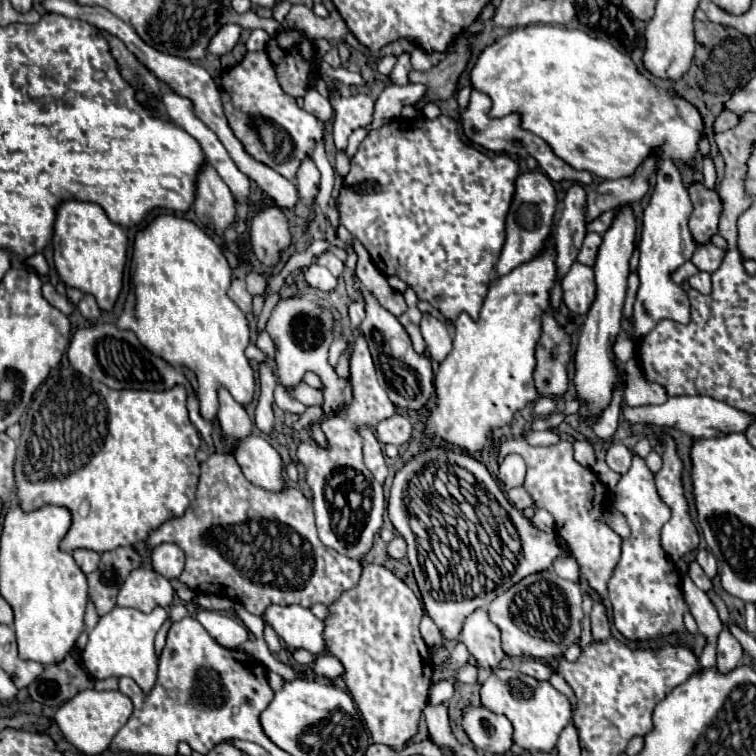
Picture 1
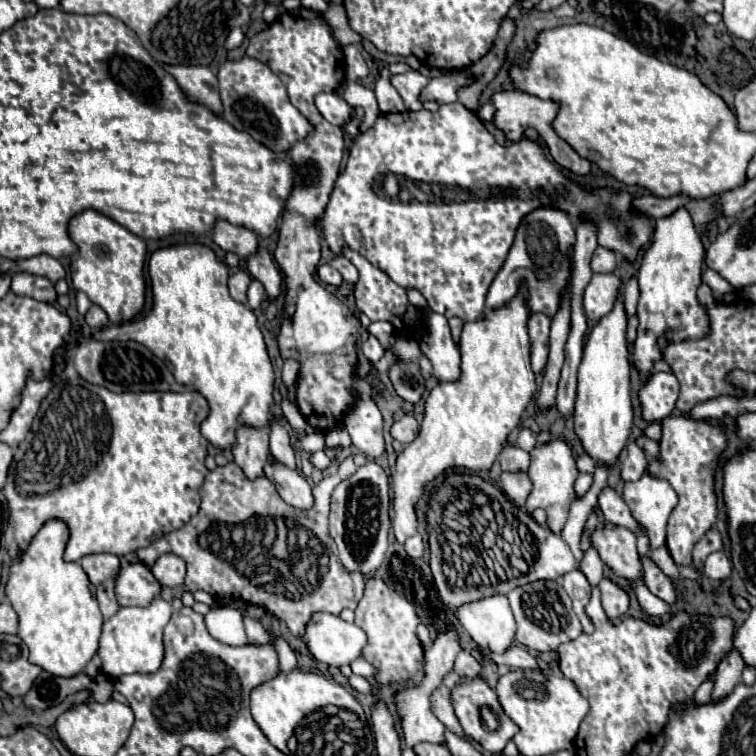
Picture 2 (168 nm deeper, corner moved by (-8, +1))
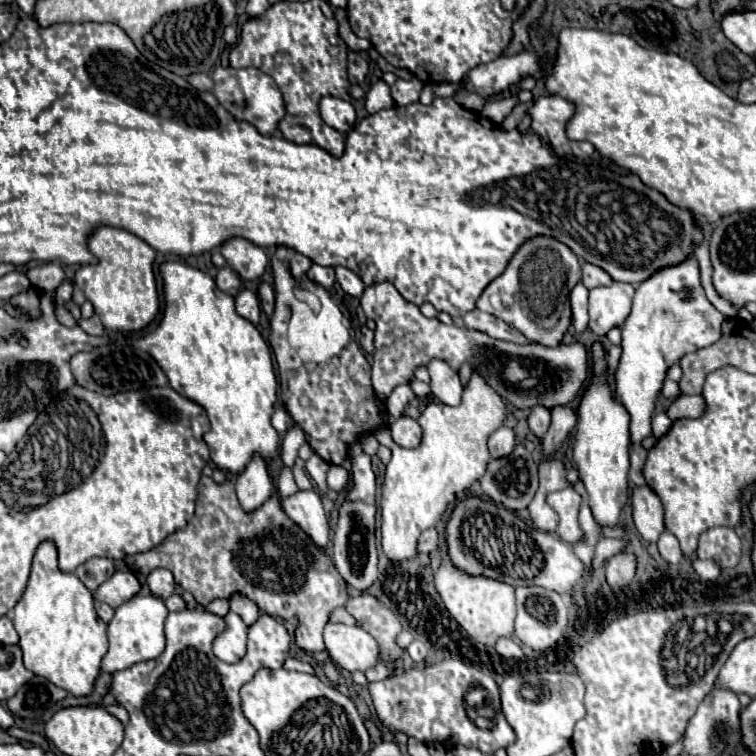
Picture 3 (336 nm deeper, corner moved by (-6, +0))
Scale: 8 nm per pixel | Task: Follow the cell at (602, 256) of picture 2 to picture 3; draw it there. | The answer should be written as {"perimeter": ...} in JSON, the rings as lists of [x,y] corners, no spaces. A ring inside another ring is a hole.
{"perimeter":[[[581,262],[581,264],[583,264],[583,278],[581,278],[581,282],[585,284],[587,290],[593,290],[597,286],[609,286],[609,284],[613,284],[611,276],[607,272],[603,272],[601,268],[597,268],[593,264],[587,264],[587,262]]]}

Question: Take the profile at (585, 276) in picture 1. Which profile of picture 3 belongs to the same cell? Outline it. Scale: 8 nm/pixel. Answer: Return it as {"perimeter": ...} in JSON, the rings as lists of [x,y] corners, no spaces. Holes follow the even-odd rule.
{"perimeter":[[[613,282],[605,288],[593,288],[589,292],[589,328],[597,336],[605,336],[611,328],[623,326],[631,312],[633,286]]]}

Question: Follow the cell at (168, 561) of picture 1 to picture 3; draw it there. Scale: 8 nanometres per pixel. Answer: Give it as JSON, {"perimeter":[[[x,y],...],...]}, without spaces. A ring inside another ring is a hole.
{"perimeter":[[[157,568],[153,570],[149,576],[147,576],[147,586],[151,590],[153,596],[161,598],[161,600],[167,600],[173,592],[175,592],[175,580],[173,580],[173,574],[165,568]]]}

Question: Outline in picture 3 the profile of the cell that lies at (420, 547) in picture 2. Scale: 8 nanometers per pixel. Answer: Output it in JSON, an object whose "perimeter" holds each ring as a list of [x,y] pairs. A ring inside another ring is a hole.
{"perimeter":[[[429,528],[421,534],[421,540],[419,540],[419,554],[429,554],[433,552],[435,548],[439,546],[439,534],[435,528]]]}

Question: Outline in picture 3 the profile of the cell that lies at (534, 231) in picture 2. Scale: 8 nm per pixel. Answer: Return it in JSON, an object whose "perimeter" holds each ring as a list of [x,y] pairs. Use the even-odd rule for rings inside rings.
{"perimeter":[[[537,236],[525,242],[509,262],[507,270],[485,288],[477,300],[477,308],[501,318],[511,328],[519,330],[529,342],[539,342],[543,346],[549,346],[551,342],[555,346],[571,326],[569,294],[579,280],[581,266],[577,256],[565,244],[547,236]],[[495,294],[497,300],[493,300]],[[503,296],[511,298],[507,306],[501,302]],[[497,306],[503,306],[503,310],[497,310]]]}

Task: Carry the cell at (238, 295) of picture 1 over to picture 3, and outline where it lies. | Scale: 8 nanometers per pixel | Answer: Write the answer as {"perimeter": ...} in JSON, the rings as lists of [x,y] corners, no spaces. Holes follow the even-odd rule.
{"perimeter":[[[229,266],[219,268],[219,272],[215,276],[215,284],[217,284],[217,288],[221,288],[223,292],[227,292],[231,296],[237,296],[237,292],[241,288],[241,280],[239,280],[237,272],[233,272]]]}

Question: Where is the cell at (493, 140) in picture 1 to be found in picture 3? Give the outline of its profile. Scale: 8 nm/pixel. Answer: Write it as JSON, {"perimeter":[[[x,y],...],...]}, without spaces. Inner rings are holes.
{"perimeter":[[[543,96],[537,98],[529,116],[533,118],[533,132],[541,136],[543,144],[551,144],[557,156],[573,154],[577,158],[587,158],[593,154],[595,146],[589,142],[573,142],[565,134],[569,118],[575,114],[575,104],[561,96]]]}

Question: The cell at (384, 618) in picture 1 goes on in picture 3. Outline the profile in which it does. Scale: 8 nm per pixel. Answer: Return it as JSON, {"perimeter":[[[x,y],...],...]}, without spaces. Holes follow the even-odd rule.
{"perimeter":[[[367,592],[349,598],[345,608],[363,624],[363,628],[377,640],[383,660],[397,660],[403,650],[395,644],[395,636],[403,630],[395,612],[385,608]]]}

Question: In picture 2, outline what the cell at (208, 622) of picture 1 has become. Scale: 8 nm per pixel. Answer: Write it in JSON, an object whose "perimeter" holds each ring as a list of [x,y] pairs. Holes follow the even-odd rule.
{"perimeter":[[[213,607],[205,615],[205,623],[209,633],[221,643],[227,643],[233,647],[249,643],[245,625],[243,625],[243,615],[233,607]]]}

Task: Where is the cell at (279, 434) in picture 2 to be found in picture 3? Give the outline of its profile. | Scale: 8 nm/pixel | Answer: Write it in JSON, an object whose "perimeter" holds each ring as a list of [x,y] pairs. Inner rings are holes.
{"perimeter":[[[283,468],[281,476],[279,476],[279,496],[287,498],[287,496],[293,496],[295,492],[297,492],[297,486],[295,486],[291,468]]]}

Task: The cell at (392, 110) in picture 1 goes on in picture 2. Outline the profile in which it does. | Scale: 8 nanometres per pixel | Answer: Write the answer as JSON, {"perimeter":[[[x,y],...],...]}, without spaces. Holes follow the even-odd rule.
{"perimeter":[[[455,71],[451,75],[439,75],[439,77],[433,77],[427,87],[421,91],[419,99],[425,101],[437,101],[439,105],[443,103],[455,103],[457,101],[457,89],[461,85],[467,85],[471,83],[471,77],[465,75],[463,71]]]}

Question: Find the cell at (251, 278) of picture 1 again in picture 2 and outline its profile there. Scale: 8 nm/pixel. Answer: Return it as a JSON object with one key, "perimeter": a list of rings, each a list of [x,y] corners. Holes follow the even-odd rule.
{"perimeter":[[[253,279],[251,287],[247,291],[247,303],[249,303],[249,307],[251,309],[259,309],[261,303],[263,303],[263,299],[265,299],[265,287],[263,287],[263,283],[259,283],[257,279]]]}

